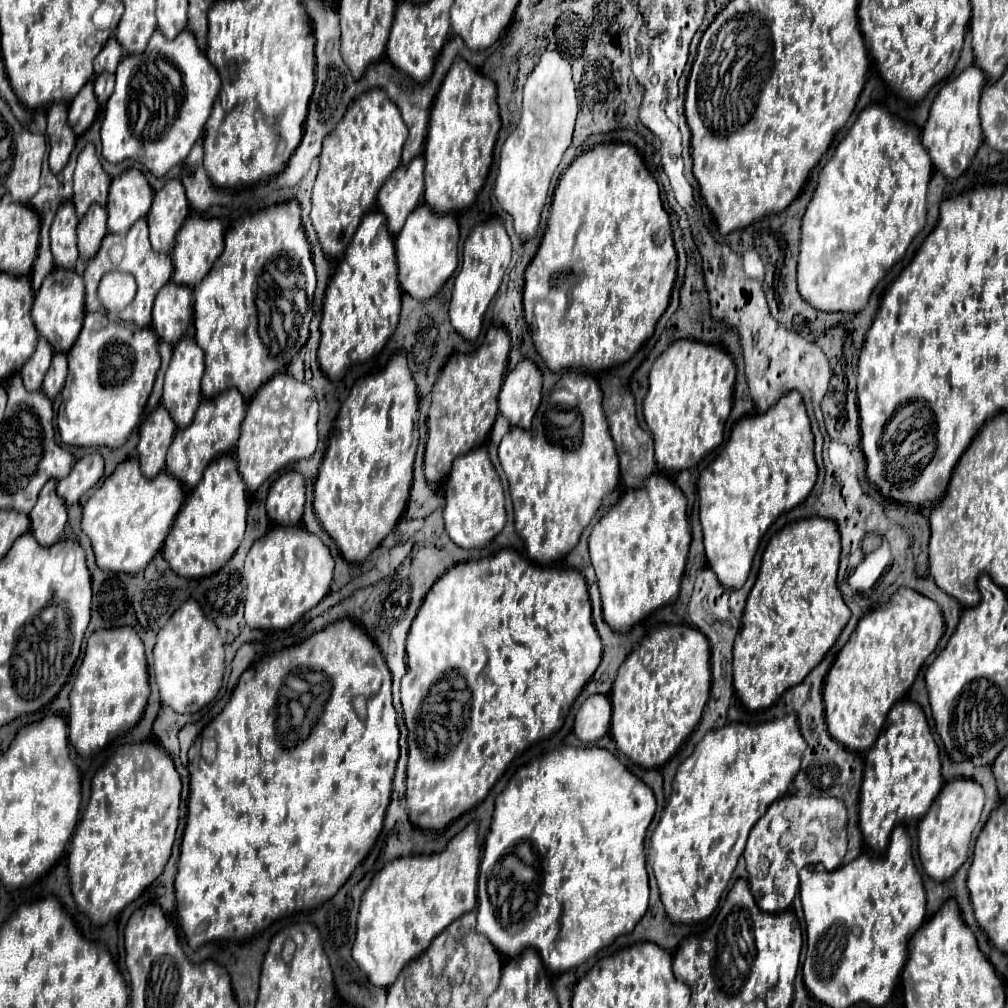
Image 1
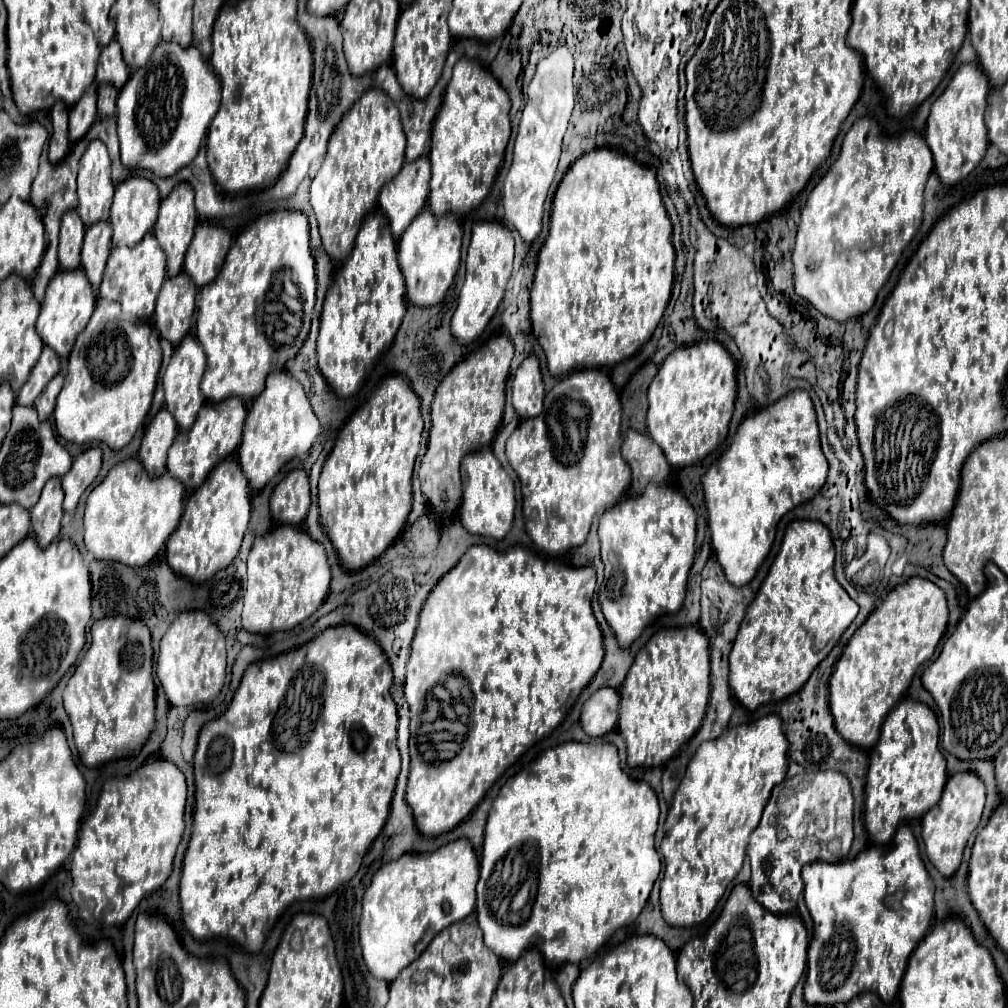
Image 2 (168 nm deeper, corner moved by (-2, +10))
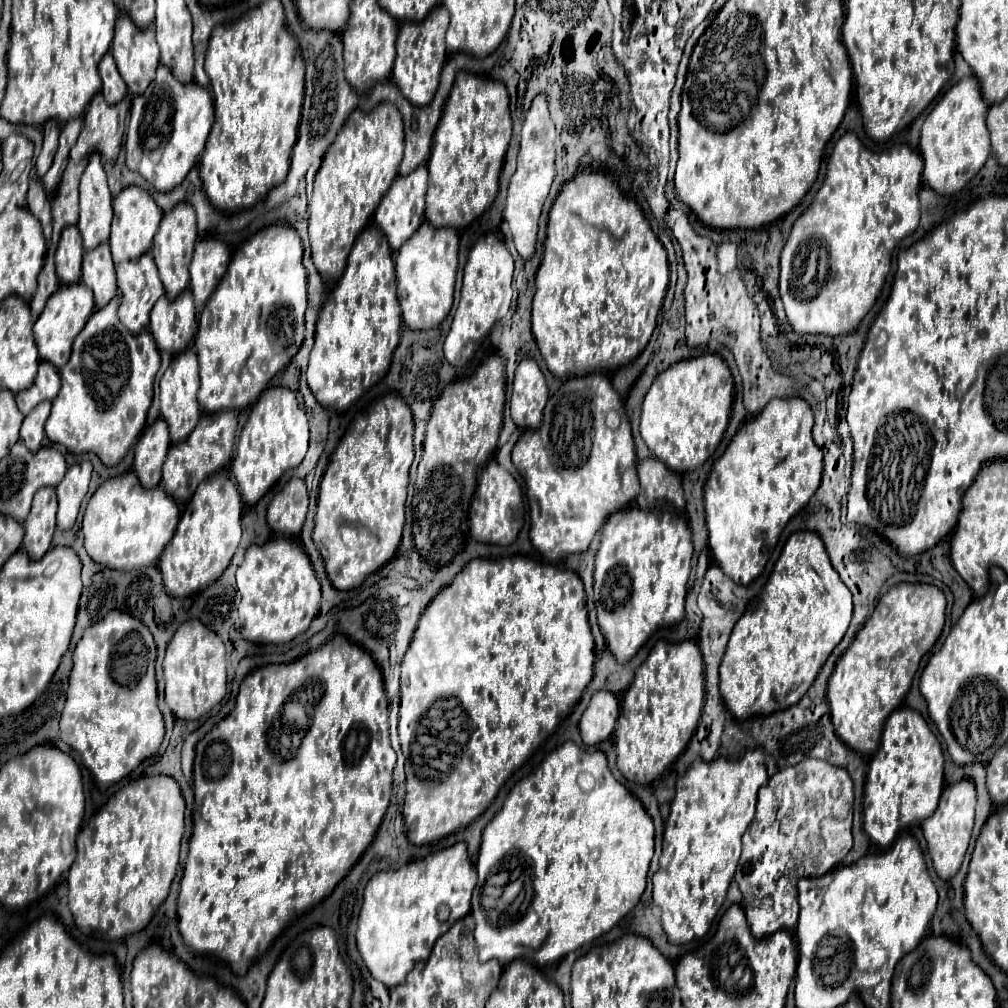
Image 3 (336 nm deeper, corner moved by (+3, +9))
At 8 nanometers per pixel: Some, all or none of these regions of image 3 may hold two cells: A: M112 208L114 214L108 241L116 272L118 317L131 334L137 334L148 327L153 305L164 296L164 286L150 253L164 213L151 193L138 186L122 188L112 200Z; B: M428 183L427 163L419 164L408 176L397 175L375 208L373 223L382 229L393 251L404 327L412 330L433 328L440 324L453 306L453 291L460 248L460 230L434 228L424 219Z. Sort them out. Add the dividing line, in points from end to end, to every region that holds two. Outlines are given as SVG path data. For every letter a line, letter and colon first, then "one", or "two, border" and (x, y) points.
A: two, border (149, 251), (145, 251), (137, 258), (125, 259), (114, 265)
B: two, border (424, 219), (420, 226), (394, 253)

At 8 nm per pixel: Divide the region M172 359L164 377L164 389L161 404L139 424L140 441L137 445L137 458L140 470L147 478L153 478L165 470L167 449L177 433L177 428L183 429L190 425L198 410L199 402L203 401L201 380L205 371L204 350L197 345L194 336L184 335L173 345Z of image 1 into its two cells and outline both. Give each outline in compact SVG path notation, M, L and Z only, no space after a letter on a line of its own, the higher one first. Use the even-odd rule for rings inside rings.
M184 335L173 345L172 359L164 377L164 389L161 396L161 405L170 413L179 429L190 425L198 410L199 402L203 401L201 380L205 371L204 350L197 345L194 336Z
M158 405L138 426L140 441L137 458L140 470L147 478L153 478L165 470L167 449L177 433L176 422L164 405Z

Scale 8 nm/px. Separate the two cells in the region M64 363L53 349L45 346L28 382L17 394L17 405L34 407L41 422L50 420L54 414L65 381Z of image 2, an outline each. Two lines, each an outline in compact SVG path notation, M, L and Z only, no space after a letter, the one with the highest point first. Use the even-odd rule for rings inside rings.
M45 346L40 359L32 368L28 382L21 387L17 394L17 405L33 407L34 402L44 392L48 383L51 383L51 380L63 371L64 363L65 361L61 360L61 357L58 357L53 349Z
M63 370L59 375L56 375L56 378L51 380L51 383L48 383L44 392L42 392L34 402L33 407L41 422L46 422L46 420L52 418L56 408L56 400L60 394L61 387L63 387L64 381L65 371Z

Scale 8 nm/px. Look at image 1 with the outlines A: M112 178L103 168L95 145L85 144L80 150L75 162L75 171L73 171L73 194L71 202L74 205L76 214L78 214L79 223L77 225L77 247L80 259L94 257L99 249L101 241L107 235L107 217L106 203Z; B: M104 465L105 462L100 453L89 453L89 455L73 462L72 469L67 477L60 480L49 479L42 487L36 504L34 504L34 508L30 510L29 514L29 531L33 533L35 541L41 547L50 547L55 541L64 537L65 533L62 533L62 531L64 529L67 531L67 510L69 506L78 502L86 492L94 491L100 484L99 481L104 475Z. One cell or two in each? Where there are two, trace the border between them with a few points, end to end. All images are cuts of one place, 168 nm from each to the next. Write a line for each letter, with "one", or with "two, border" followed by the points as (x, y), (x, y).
A: two, border (104, 206), (94, 202), (79, 218)
B: two, border (57, 480), (56, 492), (68, 506)

